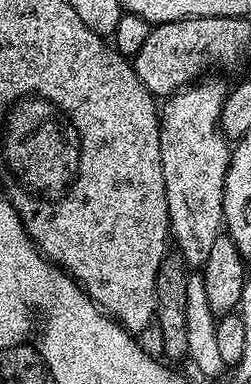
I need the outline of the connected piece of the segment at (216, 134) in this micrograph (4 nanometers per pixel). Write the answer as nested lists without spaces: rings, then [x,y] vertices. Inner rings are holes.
[[[204,79],[171,94],[163,102],[160,113],[160,150],[162,151],[162,175],[166,183],[166,203],[168,204],[168,224],[175,248],[184,257],[185,265],[203,267],[214,239],[222,235],[224,225],[224,184],[228,174],[228,164],[232,161],[229,138],[220,129],[220,112],[228,97],[229,86],[220,81]]]

